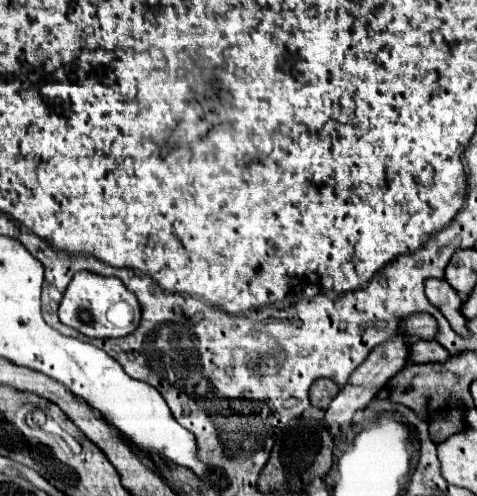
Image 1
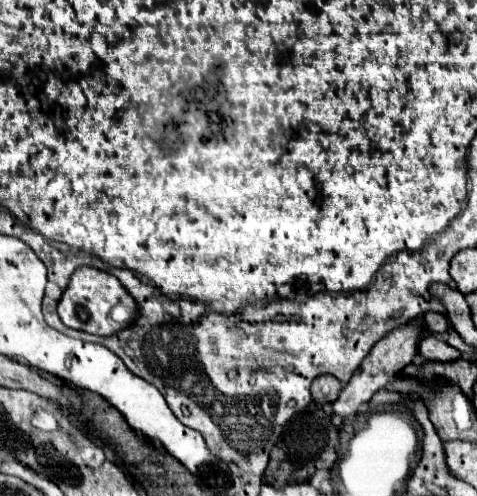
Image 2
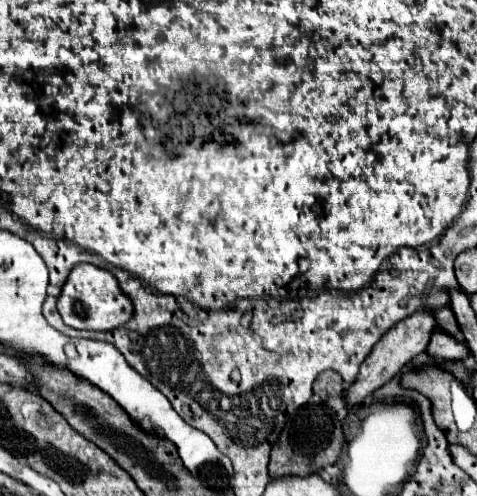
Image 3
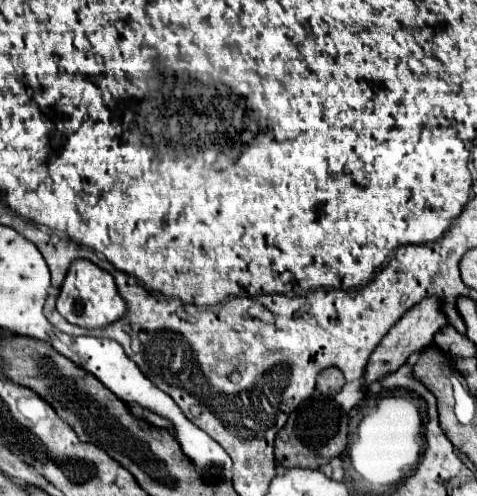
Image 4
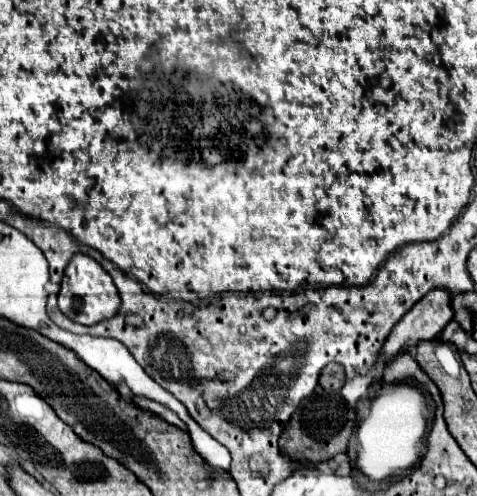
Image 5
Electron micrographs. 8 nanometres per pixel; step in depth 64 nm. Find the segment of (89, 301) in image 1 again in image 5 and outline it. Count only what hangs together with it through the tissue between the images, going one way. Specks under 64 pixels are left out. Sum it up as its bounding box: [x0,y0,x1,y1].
[58,254,120,326]

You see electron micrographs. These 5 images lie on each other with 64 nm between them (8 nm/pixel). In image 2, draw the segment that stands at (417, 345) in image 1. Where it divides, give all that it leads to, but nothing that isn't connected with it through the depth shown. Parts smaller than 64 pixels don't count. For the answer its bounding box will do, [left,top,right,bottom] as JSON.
[418,336,461,362]

